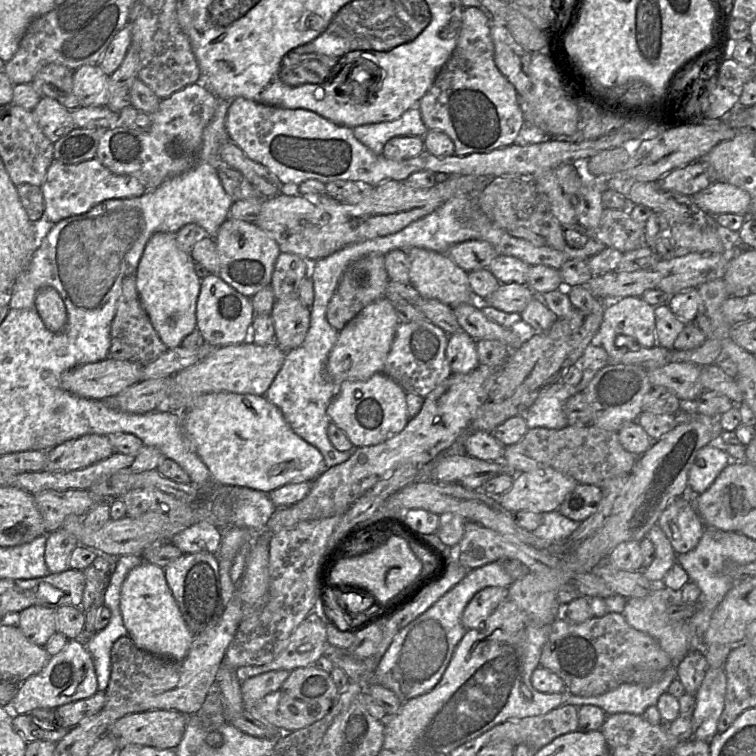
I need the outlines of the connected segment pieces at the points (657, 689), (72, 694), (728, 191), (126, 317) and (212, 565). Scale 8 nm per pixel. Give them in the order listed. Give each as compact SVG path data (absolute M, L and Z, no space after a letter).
M675 666L664 671L662 678L650 685L621 684L602 695L581 697L567 694L565 704L577 708L592 705L601 708L606 715L628 713L641 716L650 706L656 706L659 697L668 692L670 684L677 679Z
M68 639L64 648L50 657L44 668L20 684L16 696L4 706L7 712L26 714L36 708L56 708L88 698L98 691L97 676L90 652L81 639Z
M712 183L709 187L692 195L691 198L700 209L709 214L732 213L748 217L750 195L732 184Z
M132 274L123 279L122 293L117 302L117 310L111 323L110 335L112 340L120 340L132 346L135 355L132 360L146 365L165 353L168 348L162 342L152 326L150 319L141 305L136 289L136 275Z
M185 553L164 568L167 584L189 629L197 634L221 618L225 607L221 596L218 557L209 553Z

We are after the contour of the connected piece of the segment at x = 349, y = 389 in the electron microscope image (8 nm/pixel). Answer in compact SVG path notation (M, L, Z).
M376 373L364 381L347 380L337 387L327 407L327 415L347 435L355 448L377 445L406 427L410 419L406 395L401 385L383 373Z

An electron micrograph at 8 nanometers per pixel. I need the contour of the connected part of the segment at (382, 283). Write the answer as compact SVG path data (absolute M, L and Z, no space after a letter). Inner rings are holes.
M371 254L351 262L327 306L327 321L336 330L342 330L364 307L377 299L384 298L389 282L383 255Z

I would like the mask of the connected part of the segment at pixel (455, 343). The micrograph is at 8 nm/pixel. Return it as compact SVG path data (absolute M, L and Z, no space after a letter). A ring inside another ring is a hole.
M463 330L448 336L446 358L450 369L456 374L466 374L478 367L476 340Z

